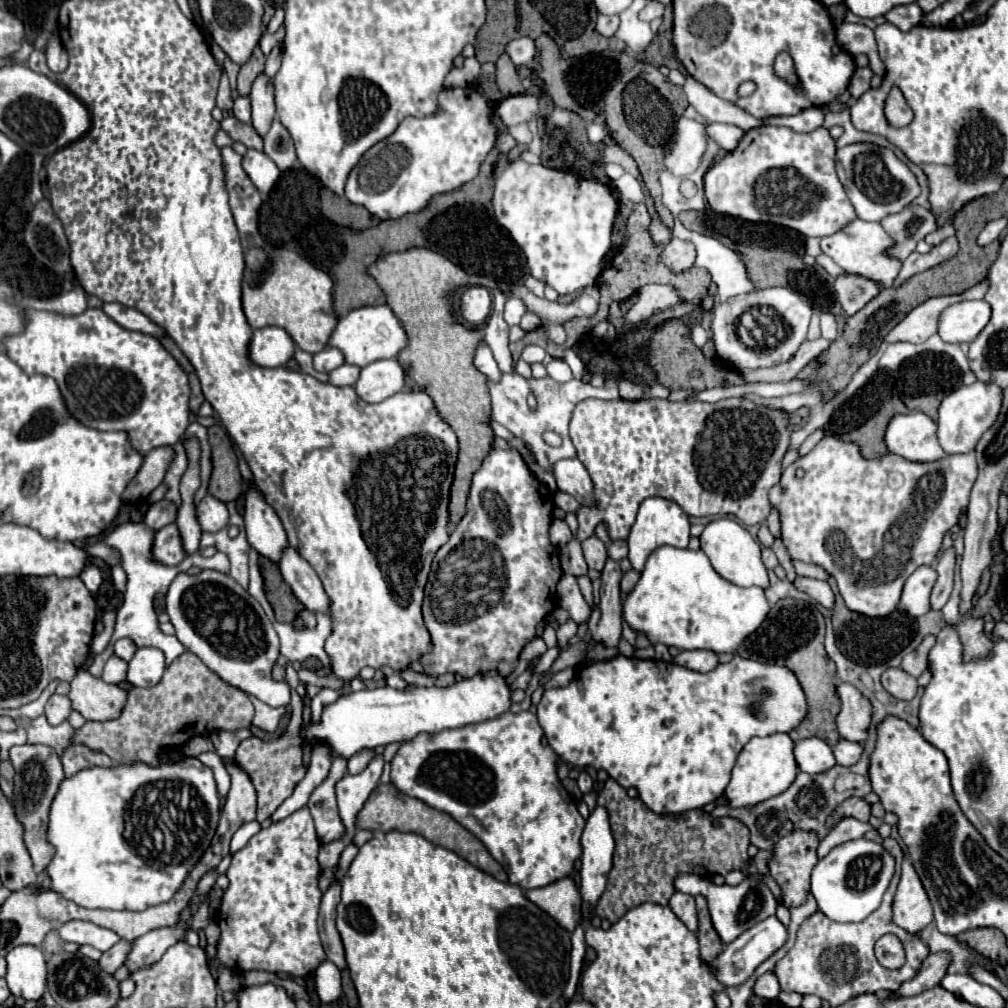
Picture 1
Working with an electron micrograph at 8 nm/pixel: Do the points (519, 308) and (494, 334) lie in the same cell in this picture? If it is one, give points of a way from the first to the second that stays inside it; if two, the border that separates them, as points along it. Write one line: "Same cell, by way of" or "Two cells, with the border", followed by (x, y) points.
Two cells, with the border (509, 294), (508, 301), (505, 303), (504, 308), (504, 318), (507, 322), (507, 325), (509, 326)

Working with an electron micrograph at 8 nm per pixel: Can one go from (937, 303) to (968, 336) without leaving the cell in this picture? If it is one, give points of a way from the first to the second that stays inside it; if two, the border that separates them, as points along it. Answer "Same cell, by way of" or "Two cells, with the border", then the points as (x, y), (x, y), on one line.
Two cells, with the border (936, 334), (938, 318), (940, 312), (943, 311), (945, 307), (948, 307), (953, 303), (958, 303), (962, 300), (984, 300)

